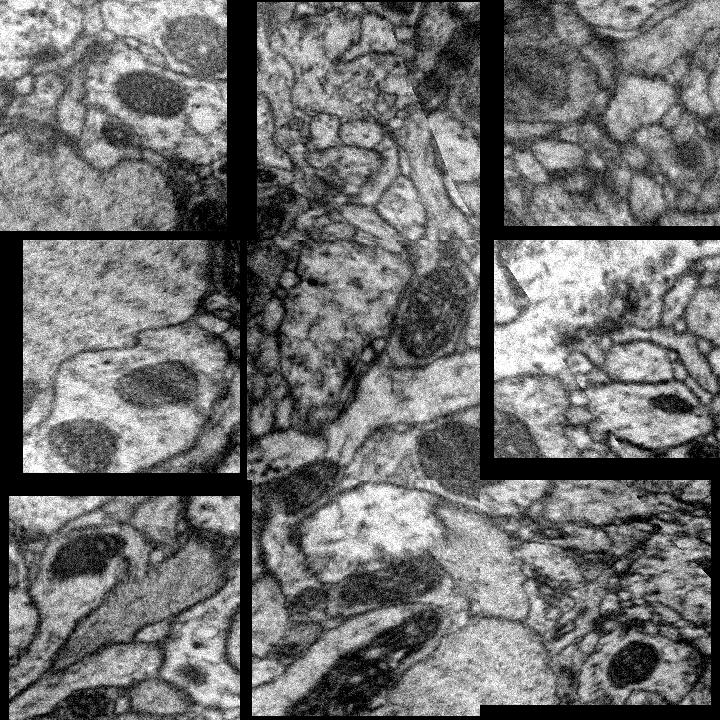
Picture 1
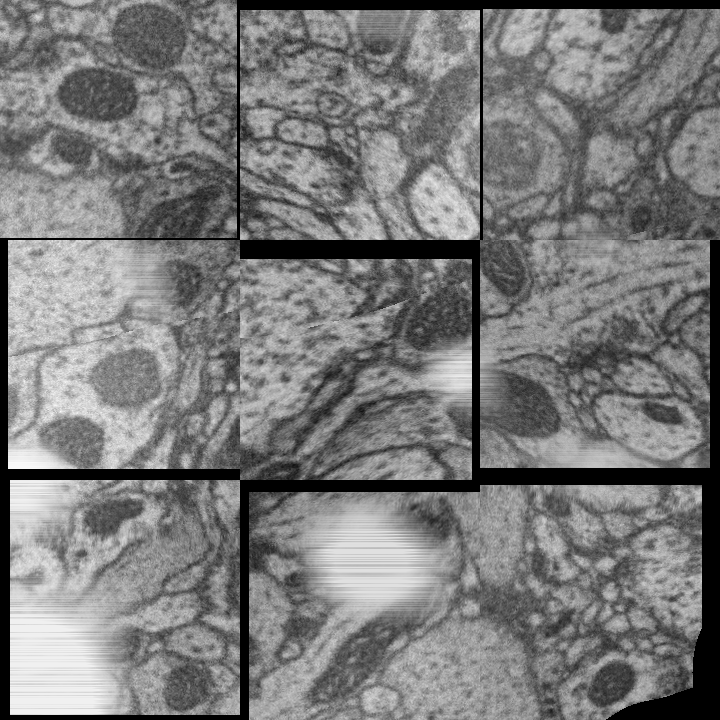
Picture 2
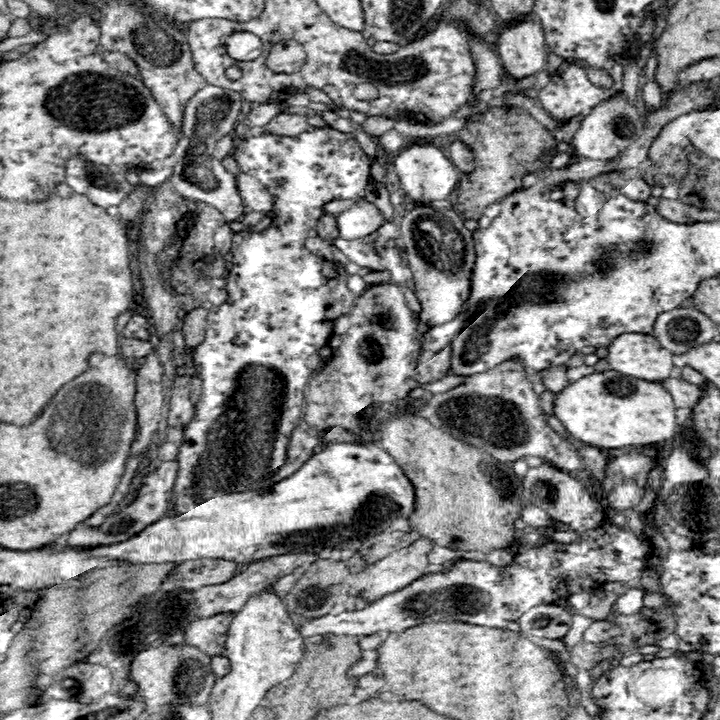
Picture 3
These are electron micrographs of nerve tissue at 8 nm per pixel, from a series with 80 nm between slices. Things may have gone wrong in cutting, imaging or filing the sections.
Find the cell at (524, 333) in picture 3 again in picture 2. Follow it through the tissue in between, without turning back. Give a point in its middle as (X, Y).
(587, 292)

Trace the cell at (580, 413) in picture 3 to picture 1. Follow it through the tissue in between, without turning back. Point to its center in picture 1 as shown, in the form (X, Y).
(654, 418)

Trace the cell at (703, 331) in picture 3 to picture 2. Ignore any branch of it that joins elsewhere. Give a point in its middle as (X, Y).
(685, 363)

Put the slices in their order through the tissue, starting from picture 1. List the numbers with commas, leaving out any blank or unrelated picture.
1, 2, 3

